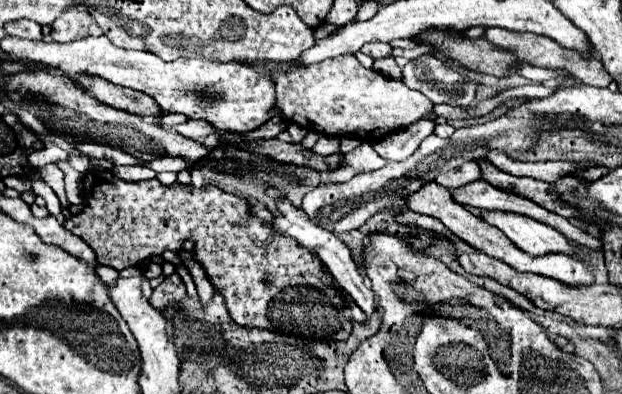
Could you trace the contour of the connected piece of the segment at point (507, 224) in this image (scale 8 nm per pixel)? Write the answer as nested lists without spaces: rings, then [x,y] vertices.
[[[489,211],[489,213],[483,213],[481,217],[489,225],[495,225],[497,229],[501,229],[527,255],[543,257],[551,253],[563,253],[585,265],[589,265],[591,261],[591,257],[587,257],[581,249],[577,249],[577,243],[569,241],[563,233],[531,217],[507,213],[507,211]]]

